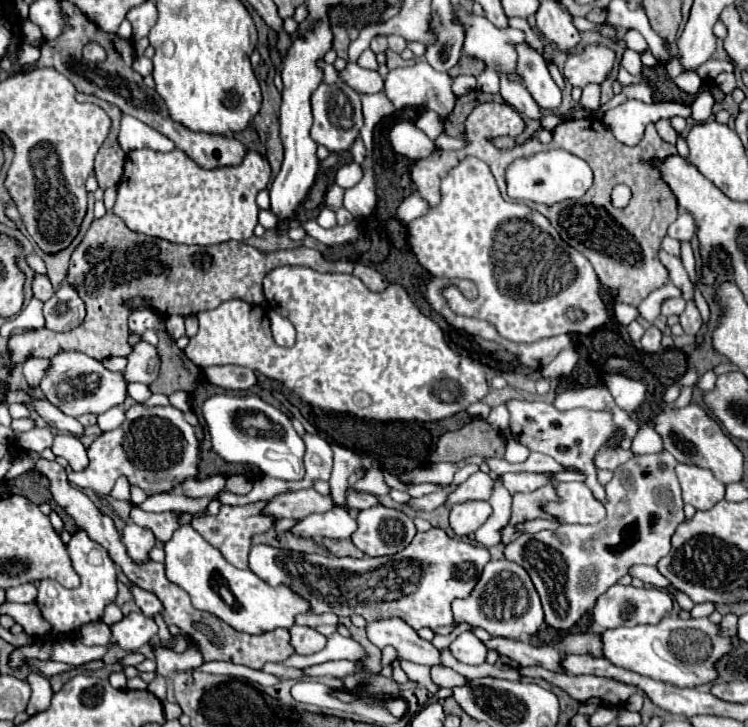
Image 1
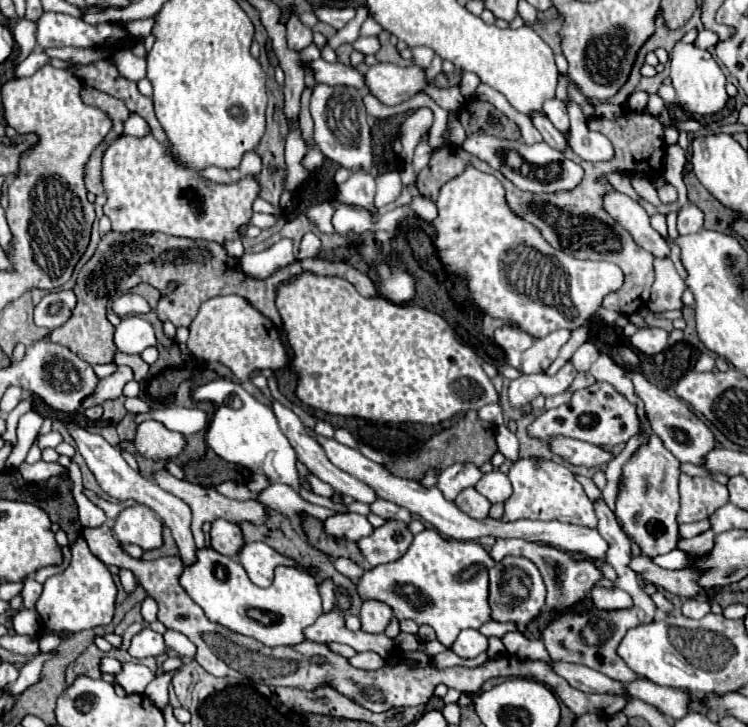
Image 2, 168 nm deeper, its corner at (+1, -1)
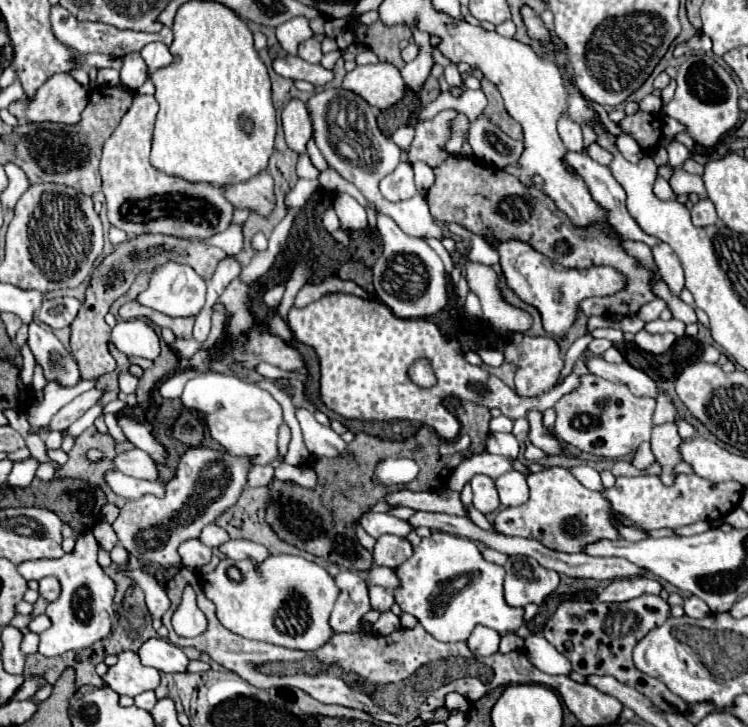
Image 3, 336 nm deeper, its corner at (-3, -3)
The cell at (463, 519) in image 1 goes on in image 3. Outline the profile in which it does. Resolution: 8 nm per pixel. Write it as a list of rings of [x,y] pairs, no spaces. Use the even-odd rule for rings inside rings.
[[[473,476],[471,480],[473,488],[473,506],[481,514],[489,514],[499,508],[499,496],[495,490],[495,482],[487,476]]]

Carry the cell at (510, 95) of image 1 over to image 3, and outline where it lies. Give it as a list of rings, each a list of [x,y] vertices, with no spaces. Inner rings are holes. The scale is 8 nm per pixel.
[[[567,150],[565,160],[567,160],[567,164],[571,164],[571,166],[577,170],[577,174],[585,180],[585,184],[587,184],[587,188],[589,188],[593,200],[605,210],[609,224],[621,234],[621,238],[633,240],[633,242],[643,242],[643,244],[647,244],[649,248],[653,248],[653,246],[659,244],[659,240],[653,238],[653,236],[649,236],[649,234],[645,234],[645,232],[639,228],[639,224],[635,222],[635,218],[629,214],[627,202],[625,202],[625,200],[627,200],[627,194],[625,194],[625,190],[621,188],[621,184],[613,178],[613,174],[611,174],[611,170],[609,170],[607,166],[601,166],[601,164],[597,164],[595,160],[591,160],[587,154],[583,154],[583,152],[573,152],[573,150]]]

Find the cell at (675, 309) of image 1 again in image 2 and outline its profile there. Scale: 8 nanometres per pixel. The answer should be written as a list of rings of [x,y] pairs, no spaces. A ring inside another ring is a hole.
[[[669,256],[655,258],[655,282],[651,288],[651,300],[649,310],[661,312],[661,310],[681,310],[681,294],[685,290],[685,282],[675,270],[675,264]]]

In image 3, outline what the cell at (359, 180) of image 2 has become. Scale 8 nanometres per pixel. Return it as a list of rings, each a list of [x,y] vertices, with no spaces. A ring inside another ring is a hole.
[[[375,210],[377,230],[383,240],[383,254],[373,266],[373,286],[383,304],[387,304],[399,318],[425,318],[449,302],[449,282],[441,258],[419,238],[407,236],[385,214]]]

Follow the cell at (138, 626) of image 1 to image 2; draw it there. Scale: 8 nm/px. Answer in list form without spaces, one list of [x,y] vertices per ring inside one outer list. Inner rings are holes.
[[[145,628],[143,632],[139,632],[139,634],[133,638],[133,642],[131,642],[131,646],[129,646],[127,652],[129,652],[133,658],[143,660],[143,658],[149,658],[149,656],[157,658],[157,656],[165,654],[167,648],[165,648],[165,642],[163,642],[163,636],[161,636],[161,634],[153,632],[151,628]]]

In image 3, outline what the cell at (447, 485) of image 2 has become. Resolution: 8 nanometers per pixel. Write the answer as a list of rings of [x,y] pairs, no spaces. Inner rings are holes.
[[[489,452],[481,454],[481,456],[471,456],[467,460],[463,460],[449,476],[447,480],[447,488],[455,490],[455,492],[461,492],[463,486],[477,474],[485,474],[489,478],[497,478],[509,470],[513,470],[511,466],[511,458],[505,458],[505,456],[493,456]]]

